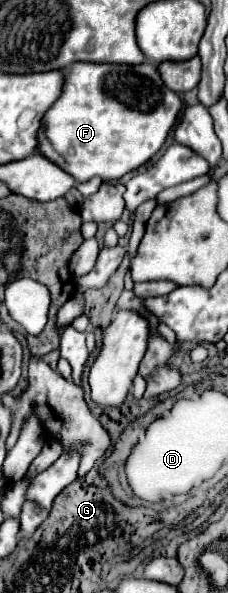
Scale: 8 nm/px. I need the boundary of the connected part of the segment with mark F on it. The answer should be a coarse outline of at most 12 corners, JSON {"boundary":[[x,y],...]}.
{"boundary":[[73,63],[39,151],[75,181],[159,153],[183,99],[155,63]]}

